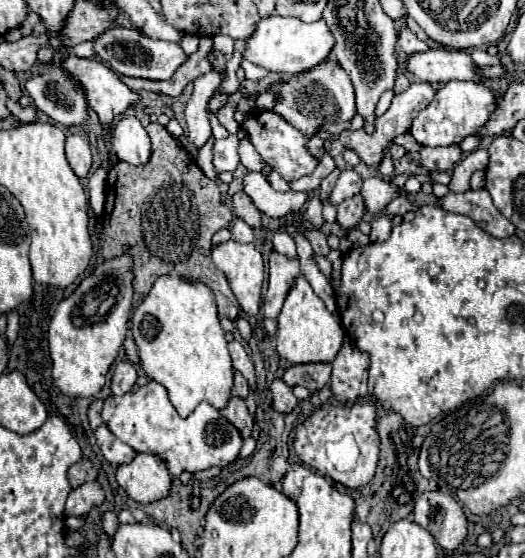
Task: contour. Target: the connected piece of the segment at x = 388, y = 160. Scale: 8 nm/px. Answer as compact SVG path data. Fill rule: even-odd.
M391 143L386 146L386 150L384 150L384 162L378 166L379 173L384 177L393 177L394 176L394 165L393 160L390 155L390 146Z

